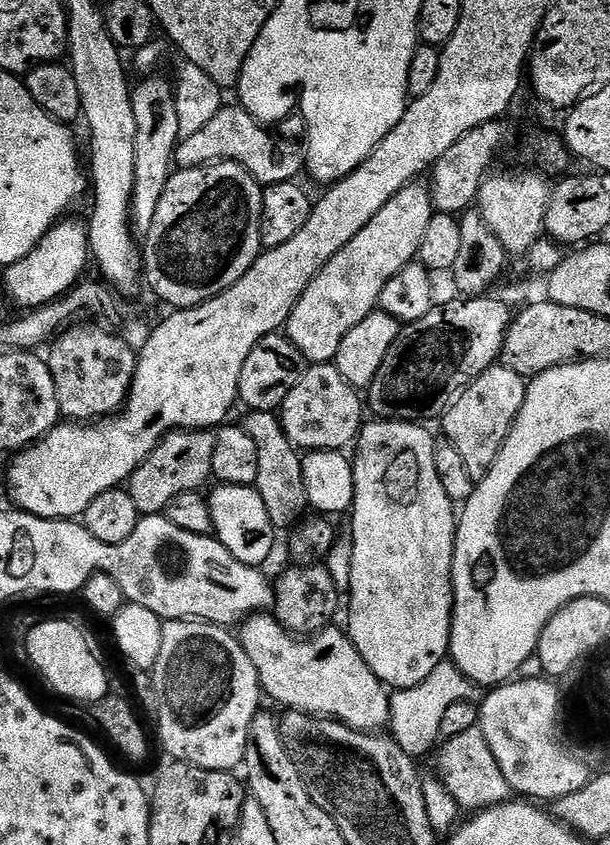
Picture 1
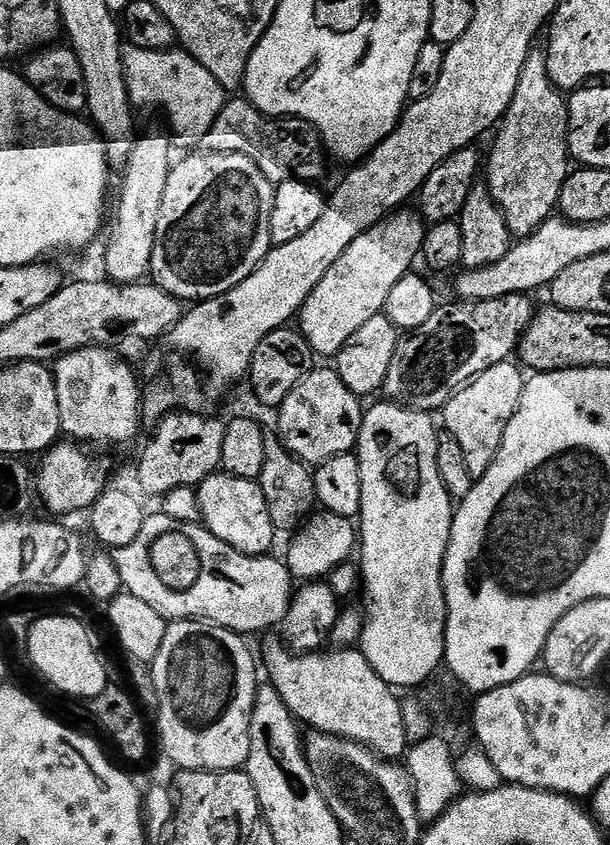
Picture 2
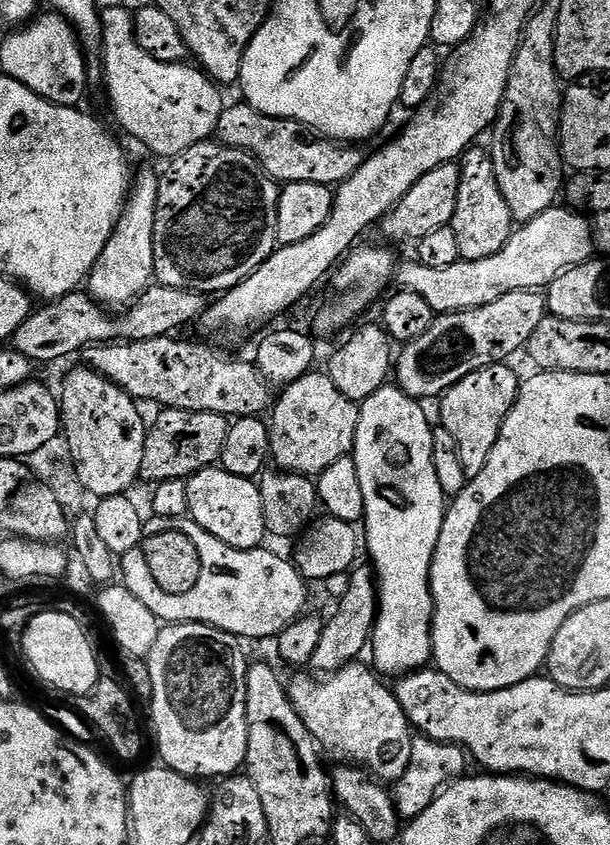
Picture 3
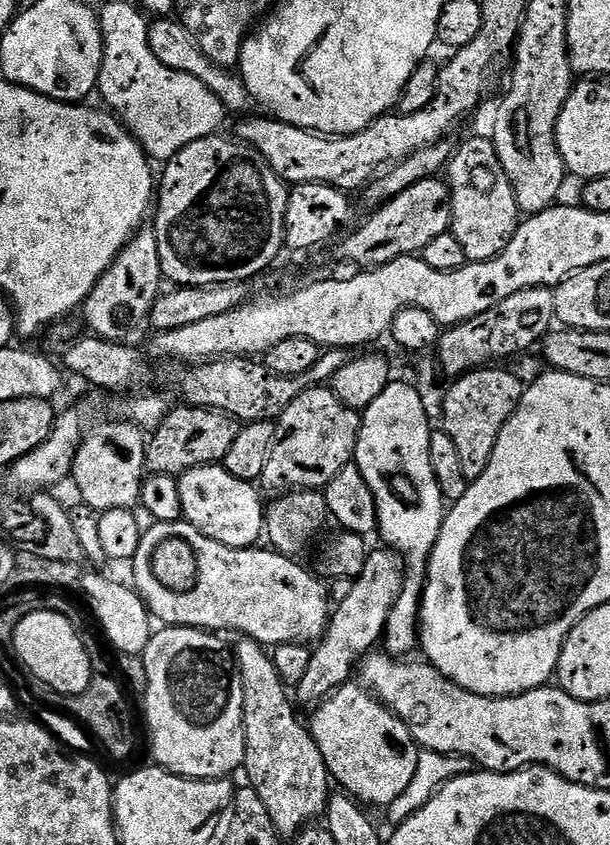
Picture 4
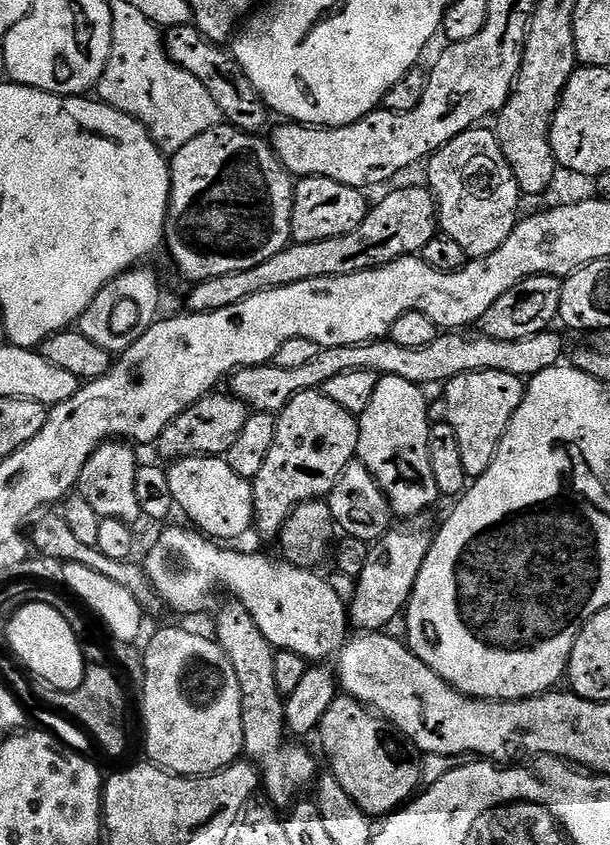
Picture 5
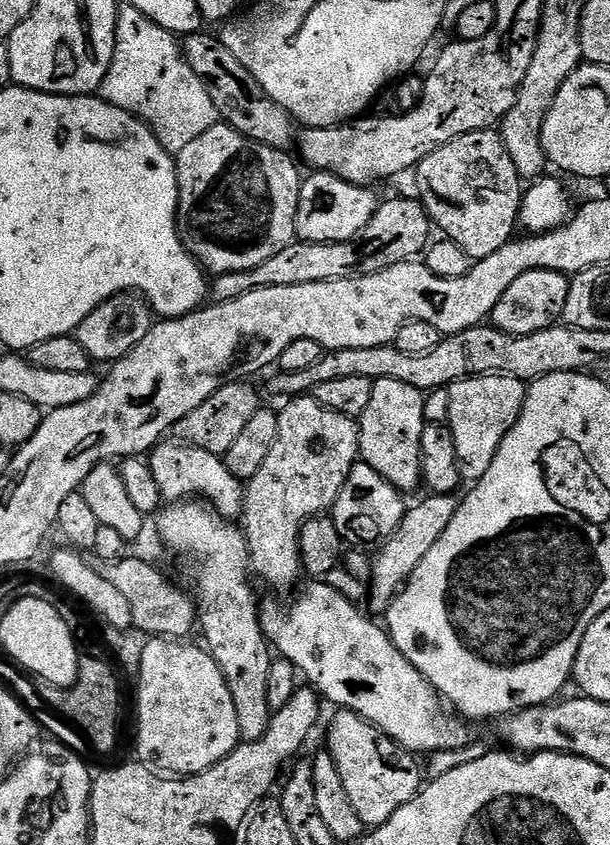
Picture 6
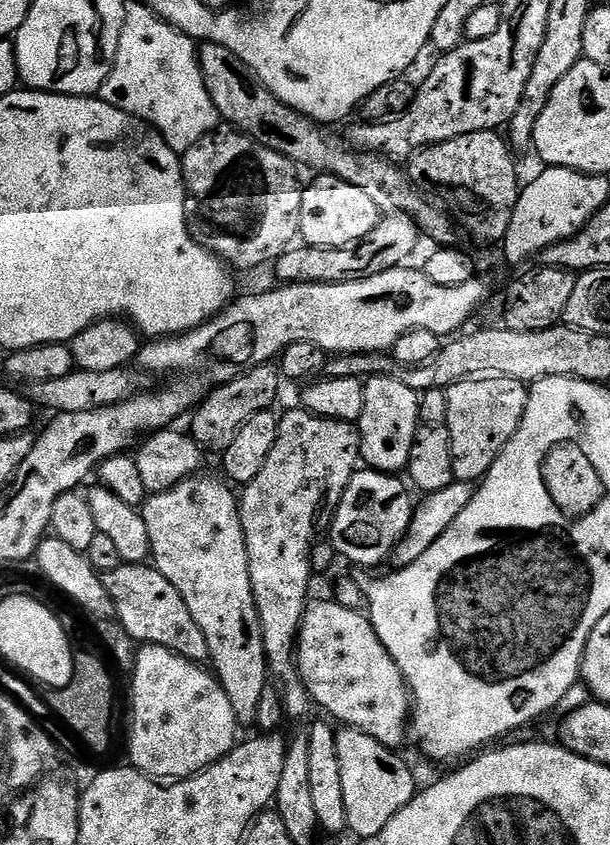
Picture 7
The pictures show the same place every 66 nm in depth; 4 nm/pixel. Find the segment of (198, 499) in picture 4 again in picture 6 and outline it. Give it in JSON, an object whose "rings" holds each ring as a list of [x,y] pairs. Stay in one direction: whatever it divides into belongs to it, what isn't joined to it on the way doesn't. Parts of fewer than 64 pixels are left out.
{"rings":[[[161,442],[152,449],[147,462],[152,468],[158,490],[162,490],[165,502],[188,502],[199,498],[207,502],[218,515],[232,522],[243,513],[245,485],[230,470],[226,470],[223,459],[206,450],[198,450],[183,442],[168,444]]]}

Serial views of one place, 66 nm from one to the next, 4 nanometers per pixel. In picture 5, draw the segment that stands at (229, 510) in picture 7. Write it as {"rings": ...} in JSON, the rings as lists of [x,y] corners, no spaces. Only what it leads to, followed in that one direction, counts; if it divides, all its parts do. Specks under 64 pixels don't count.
{"rings":[[[228,602],[217,614],[214,640],[222,646],[226,658],[230,658],[234,674],[238,674],[238,686],[242,690],[243,755],[260,769],[262,792],[269,796],[271,807],[291,809],[293,803],[307,793],[304,791],[315,785],[318,771],[315,758],[300,745],[303,743],[293,742],[286,735],[286,700],[278,694],[274,682],[276,652],[272,643],[264,637],[262,630],[258,630],[258,626],[254,626],[246,606],[235,602]]]}

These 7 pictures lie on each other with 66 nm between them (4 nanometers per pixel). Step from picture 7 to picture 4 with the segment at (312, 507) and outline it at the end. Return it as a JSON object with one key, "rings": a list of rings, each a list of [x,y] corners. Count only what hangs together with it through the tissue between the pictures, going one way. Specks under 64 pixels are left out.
{"rings":[[[317,386],[298,394],[298,398],[294,398],[280,419],[275,421],[270,458],[266,458],[266,470],[262,470],[259,483],[265,489],[268,487],[272,494],[283,494],[297,488],[327,488],[338,470],[353,463],[360,418],[361,413],[341,402],[331,387]]]}

